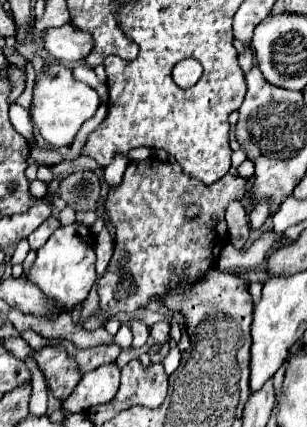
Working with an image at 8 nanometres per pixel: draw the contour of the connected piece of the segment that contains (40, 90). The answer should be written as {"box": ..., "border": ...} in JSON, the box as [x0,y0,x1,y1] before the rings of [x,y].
{"box":[30,61,100,147],"border":[[[46,61],[42,71],[36,75],[30,115],[32,115],[32,121],[36,123],[40,135],[52,147],[68,147],[74,141],[74,135],[78,133],[82,123],[88,121],[96,113],[98,105],[100,105],[98,93],[90,85],[76,81],[72,75],[72,69],[64,67],[62,63]]]}

